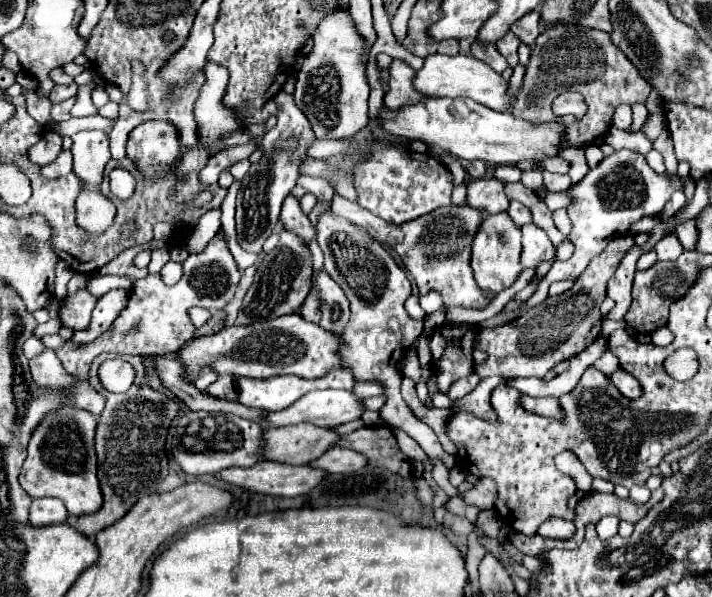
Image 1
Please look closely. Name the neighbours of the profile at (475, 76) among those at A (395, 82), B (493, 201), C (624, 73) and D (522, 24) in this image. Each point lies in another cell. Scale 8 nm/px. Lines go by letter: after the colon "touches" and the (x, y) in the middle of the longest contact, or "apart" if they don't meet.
A: touches (413, 86)
B: apart
C: touches (512, 102)
D: apart

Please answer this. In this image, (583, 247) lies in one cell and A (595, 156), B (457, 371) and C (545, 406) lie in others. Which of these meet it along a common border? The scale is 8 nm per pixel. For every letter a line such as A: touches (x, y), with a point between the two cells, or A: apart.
A: touches (598, 164)
B: touches (517, 310)
C: apart

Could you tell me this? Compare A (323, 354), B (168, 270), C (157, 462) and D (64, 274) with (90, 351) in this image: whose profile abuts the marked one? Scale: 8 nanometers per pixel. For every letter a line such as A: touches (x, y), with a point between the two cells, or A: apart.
A: touches (180, 344)
B: touches (176, 282)
C: touches (113, 352)
D: apart

